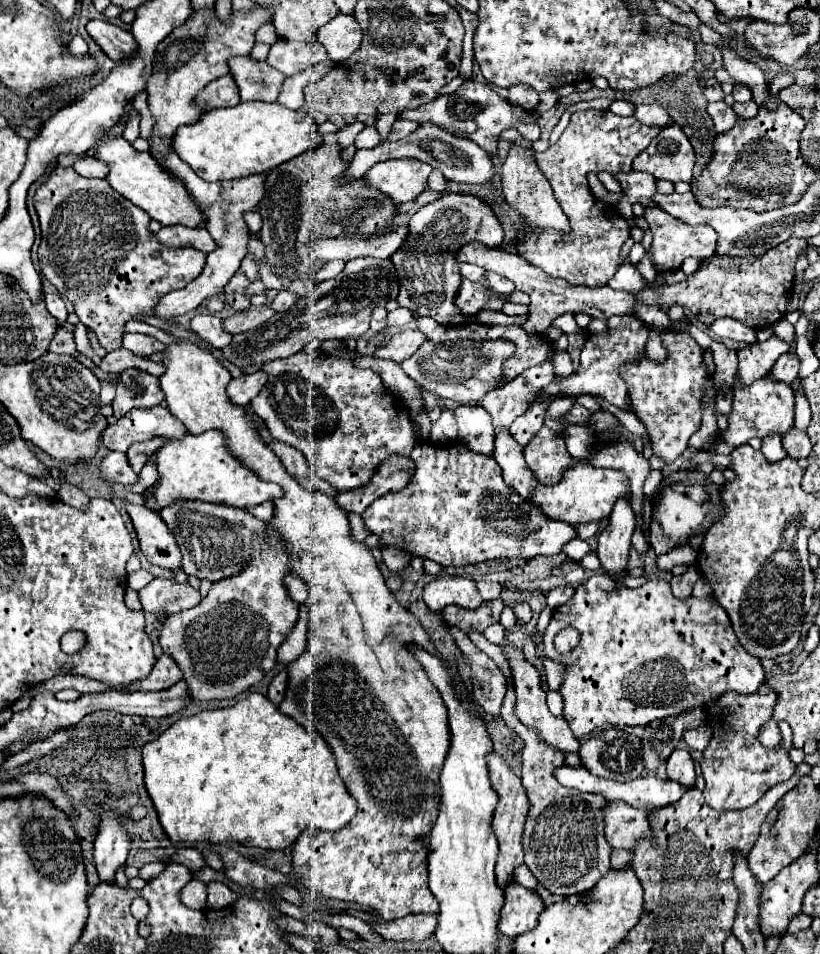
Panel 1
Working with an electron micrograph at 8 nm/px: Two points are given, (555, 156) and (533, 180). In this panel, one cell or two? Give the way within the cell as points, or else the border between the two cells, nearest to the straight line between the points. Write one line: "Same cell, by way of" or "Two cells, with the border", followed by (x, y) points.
Two cells, with the border (570, 221), (564, 210), (559, 206), (550, 182), (536, 165), (533, 152)

